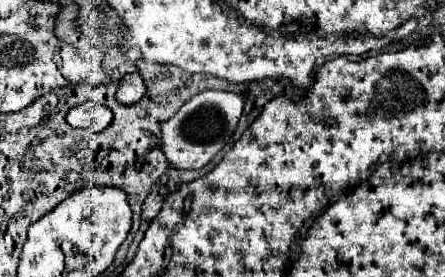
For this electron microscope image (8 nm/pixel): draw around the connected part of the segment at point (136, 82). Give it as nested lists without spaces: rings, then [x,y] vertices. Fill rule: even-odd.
[[[126,74],[116,92],[116,100],[124,106],[136,104],[146,94],[146,84],[140,74]]]

